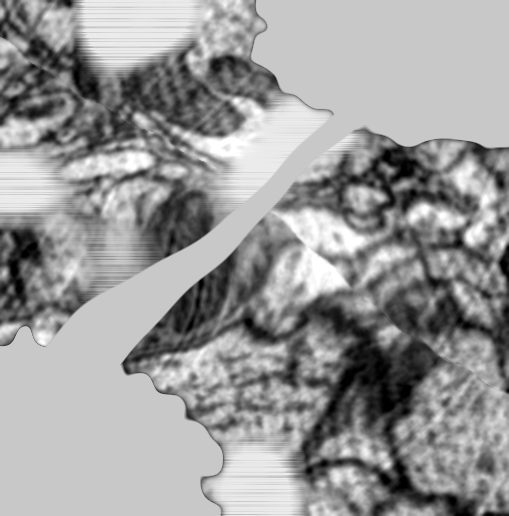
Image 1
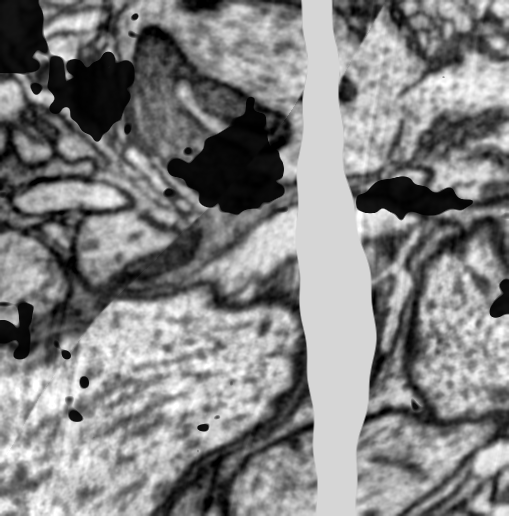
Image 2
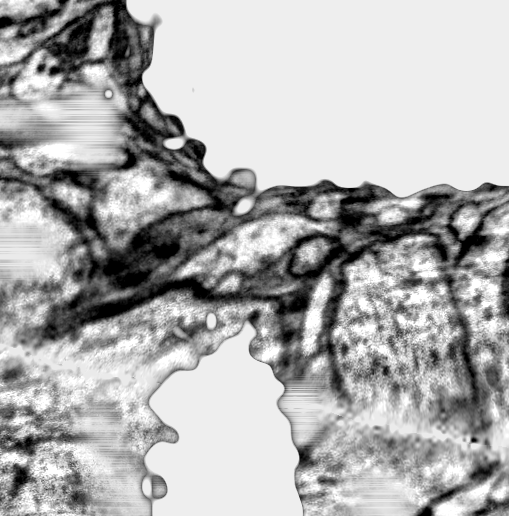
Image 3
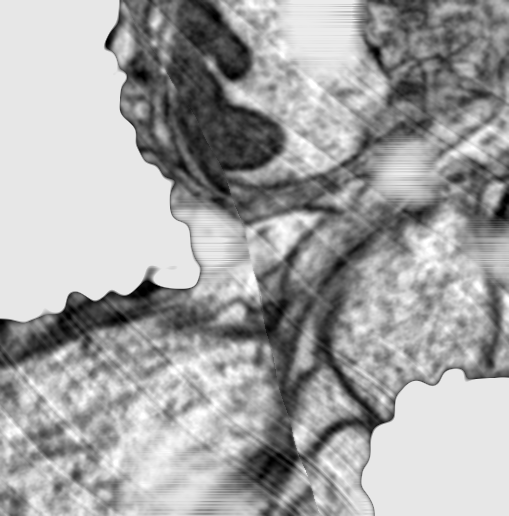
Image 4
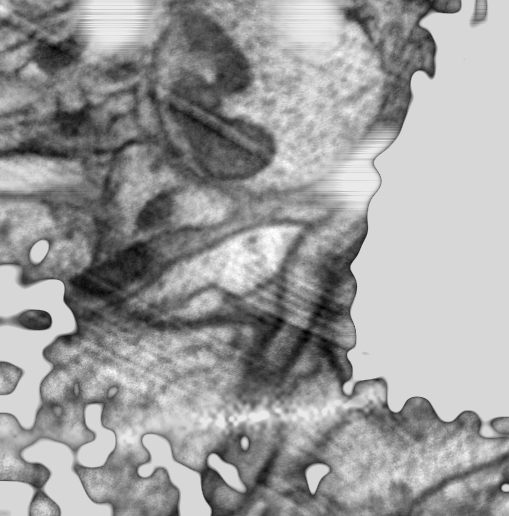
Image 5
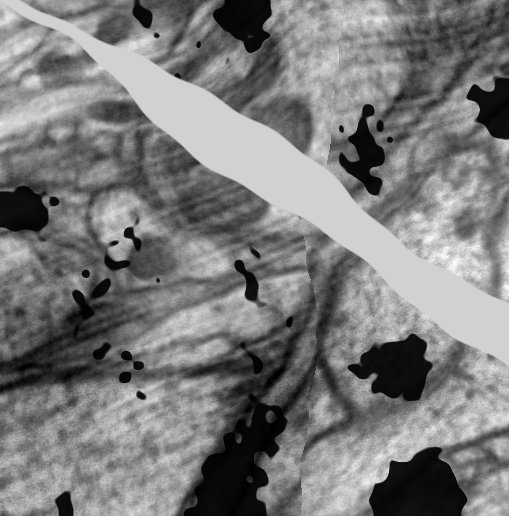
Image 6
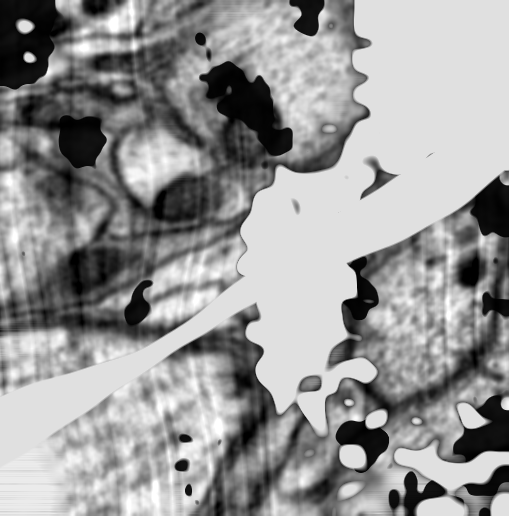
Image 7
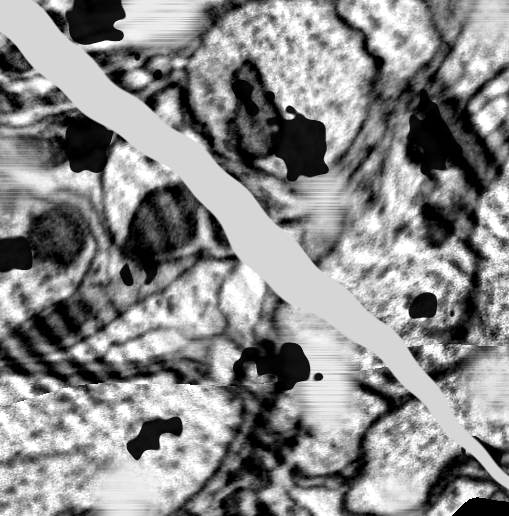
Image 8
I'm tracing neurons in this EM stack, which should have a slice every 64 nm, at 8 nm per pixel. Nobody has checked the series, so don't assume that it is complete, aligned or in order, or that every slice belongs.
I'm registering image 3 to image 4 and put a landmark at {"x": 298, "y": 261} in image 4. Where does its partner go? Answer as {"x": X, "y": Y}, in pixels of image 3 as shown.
{"x": 294, "y": 256}

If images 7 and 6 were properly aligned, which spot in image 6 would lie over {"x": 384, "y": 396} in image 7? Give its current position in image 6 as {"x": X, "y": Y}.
{"x": 351, "y": 394}

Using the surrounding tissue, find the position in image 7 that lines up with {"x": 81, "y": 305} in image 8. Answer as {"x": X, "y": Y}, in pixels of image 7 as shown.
{"x": 103, "y": 256}

